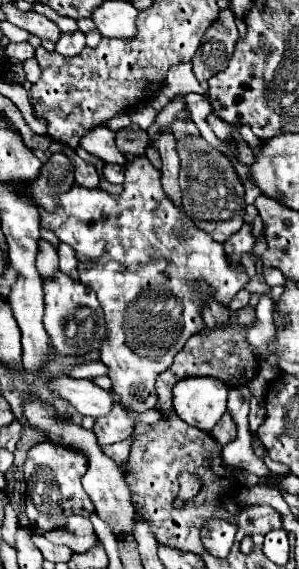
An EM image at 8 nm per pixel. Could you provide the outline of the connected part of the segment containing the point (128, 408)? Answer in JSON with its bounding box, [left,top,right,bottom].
[40,158,249,424]

